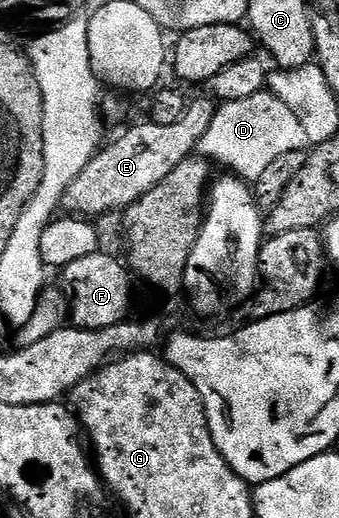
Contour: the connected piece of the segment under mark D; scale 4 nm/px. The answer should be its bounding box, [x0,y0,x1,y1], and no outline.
[196,91,308,183]

